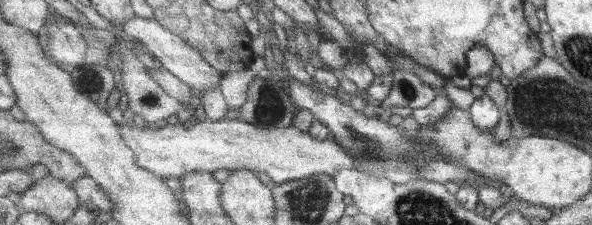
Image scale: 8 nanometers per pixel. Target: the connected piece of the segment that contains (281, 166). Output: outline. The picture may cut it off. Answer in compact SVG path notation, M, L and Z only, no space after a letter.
M127 110L124 122L120 124L121 134L124 141L134 150L137 157L137 164L149 172L153 172L157 178L167 180L175 178L180 180L187 174L193 172L217 172L218 170L228 170L230 172L238 169L249 169L255 172L265 173L276 185L293 180L302 180L315 176L315 174L327 174L335 177L341 170L357 169L357 160L337 139L321 140L314 137L310 131L299 130L293 125L287 128L261 128L245 122L241 118L204 122L192 119L186 123L167 124L160 129L143 129L137 116Z

